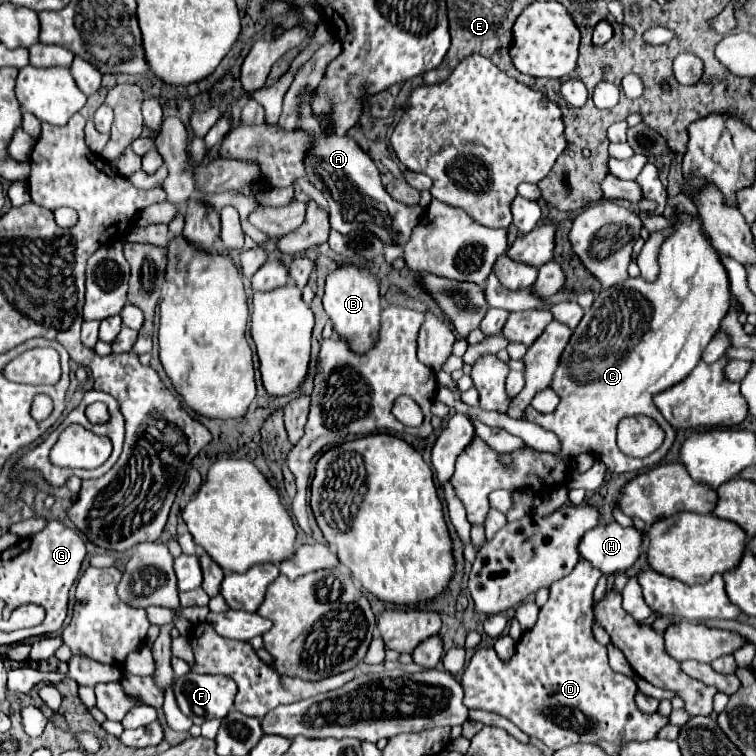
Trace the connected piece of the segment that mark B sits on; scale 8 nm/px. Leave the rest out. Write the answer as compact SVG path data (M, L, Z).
M344 264L338 266L326 278L326 292L324 292L324 310L330 316L334 330L348 340L354 352L366 352L368 346L378 338L378 324L380 324L380 296L378 296L378 282L366 266Z

